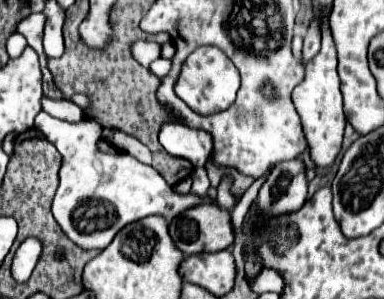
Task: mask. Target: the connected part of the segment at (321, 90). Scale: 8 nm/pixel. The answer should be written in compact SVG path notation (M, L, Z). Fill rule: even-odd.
M324 18L324 24L322 24L322 48L304 68L306 68L306 76L294 88L292 102L302 118L302 128L304 128L304 136L308 140L312 162L318 168L328 168L334 164L334 160L342 148L344 126L346 126L346 116L342 110L340 78L336 72L336 48L334 48L332 34L328 28L328 18Z

